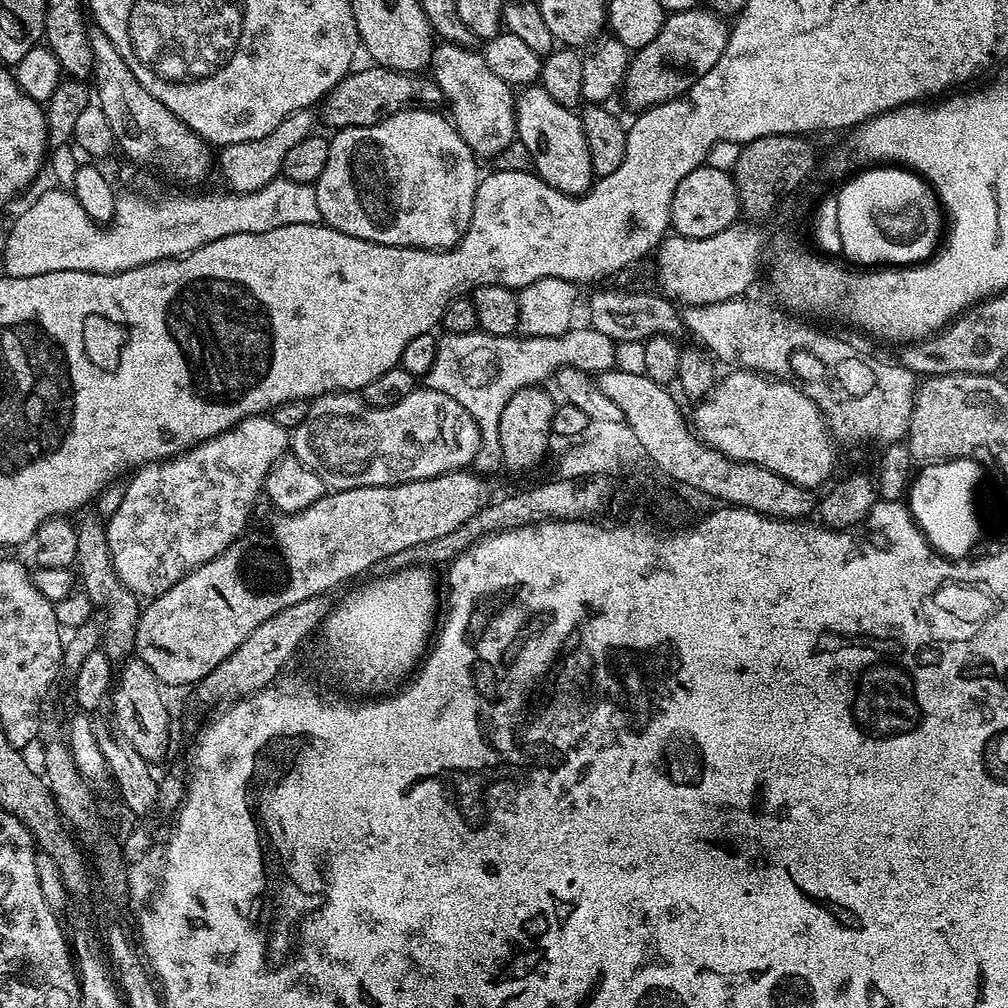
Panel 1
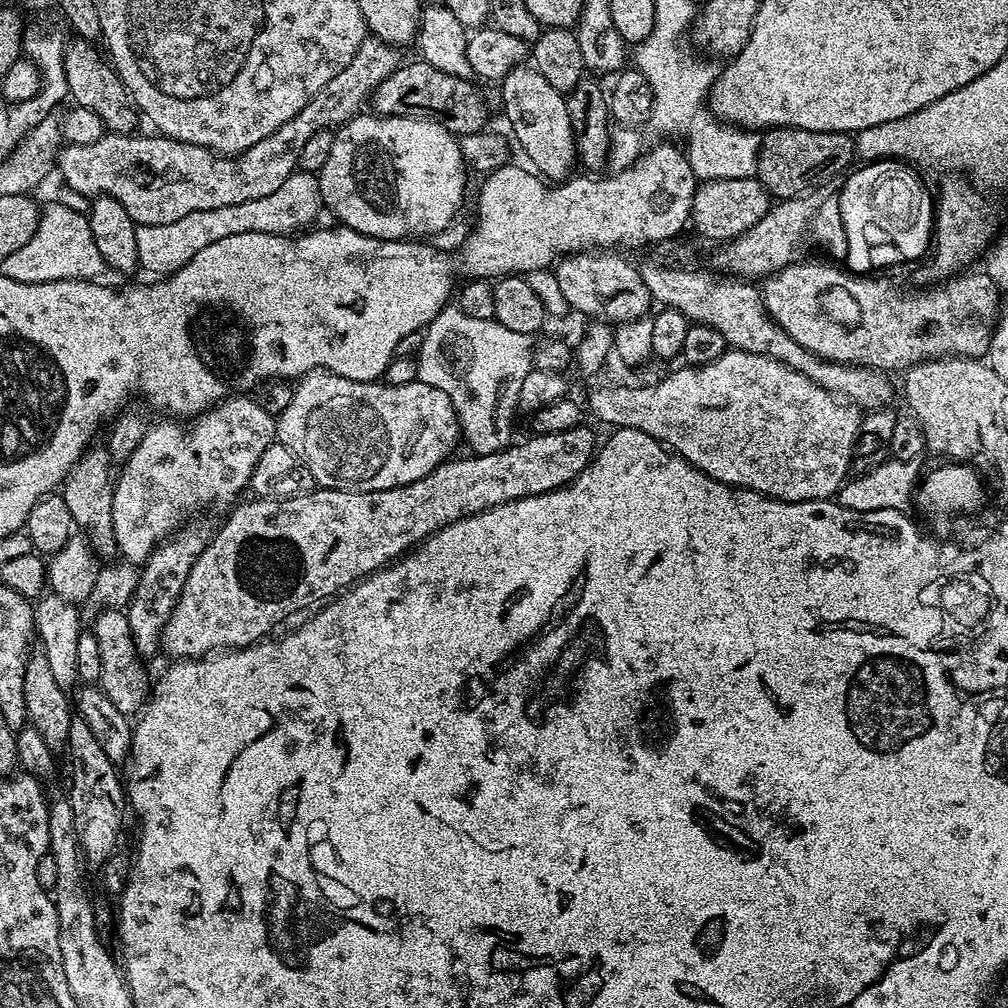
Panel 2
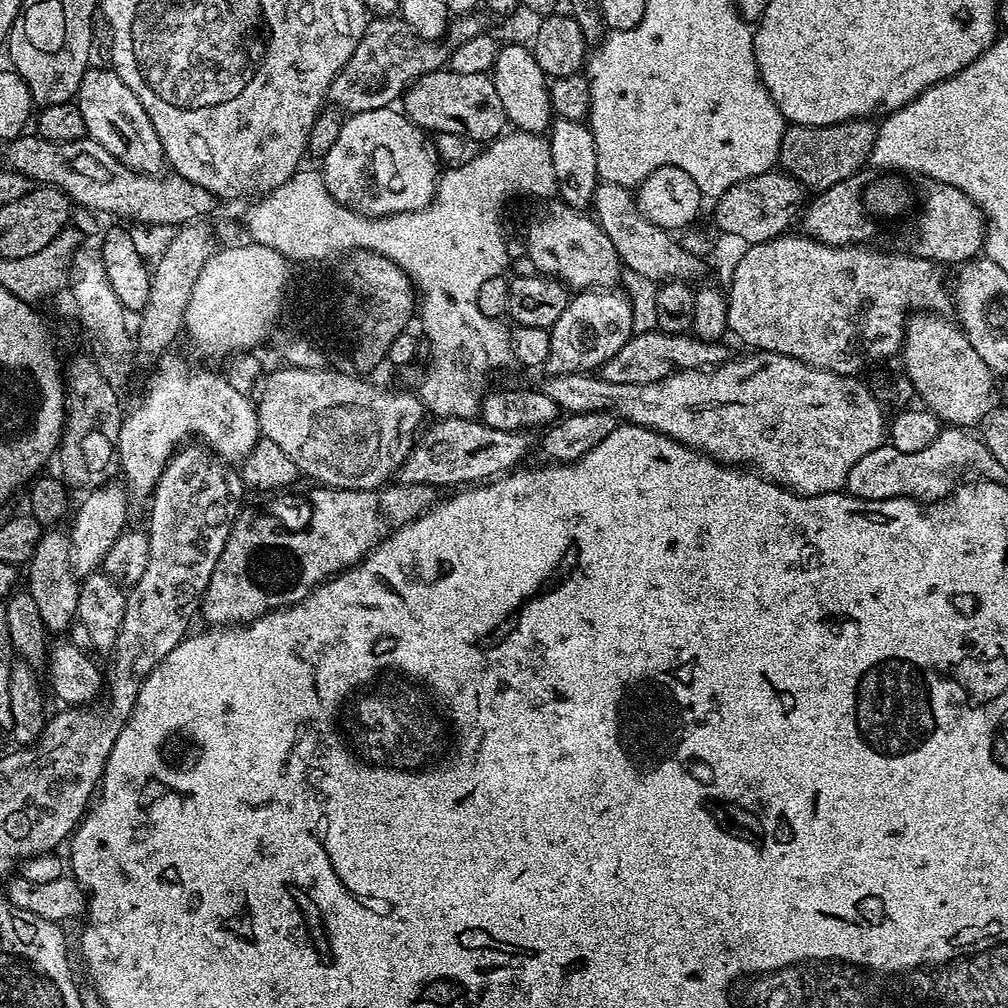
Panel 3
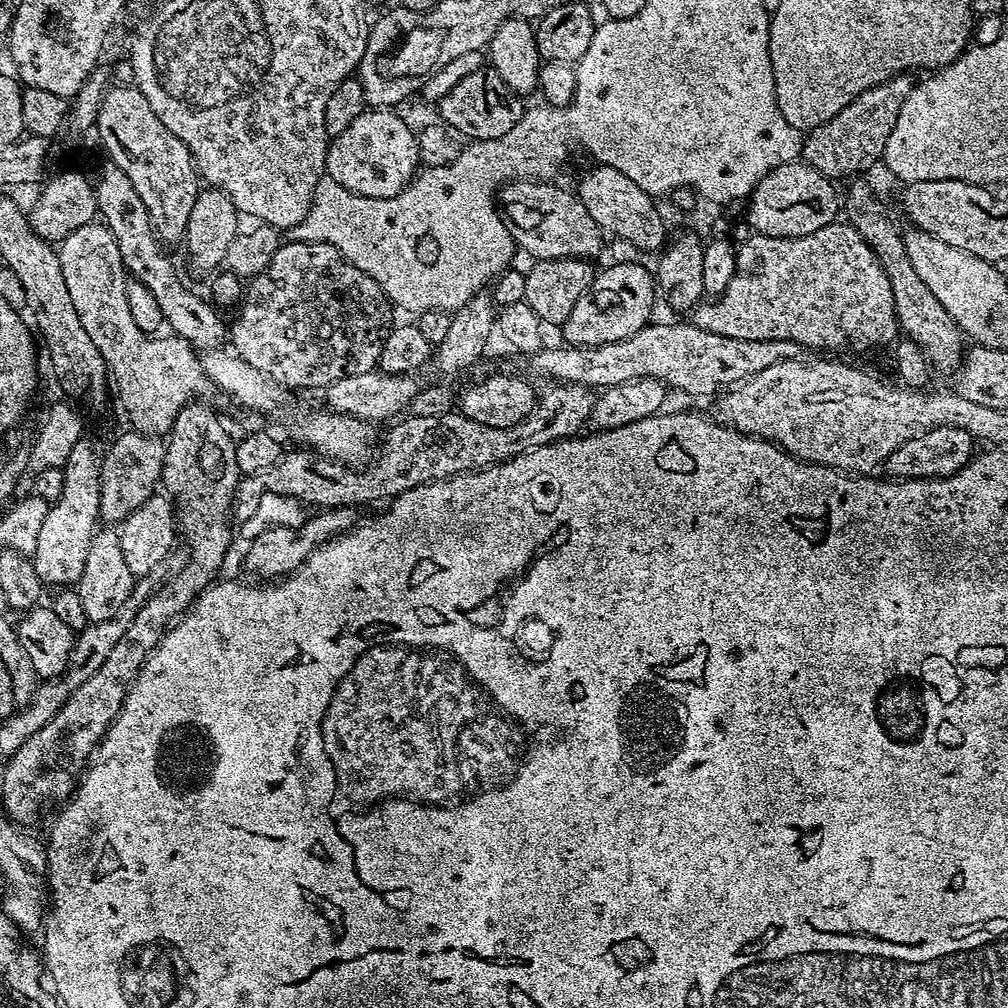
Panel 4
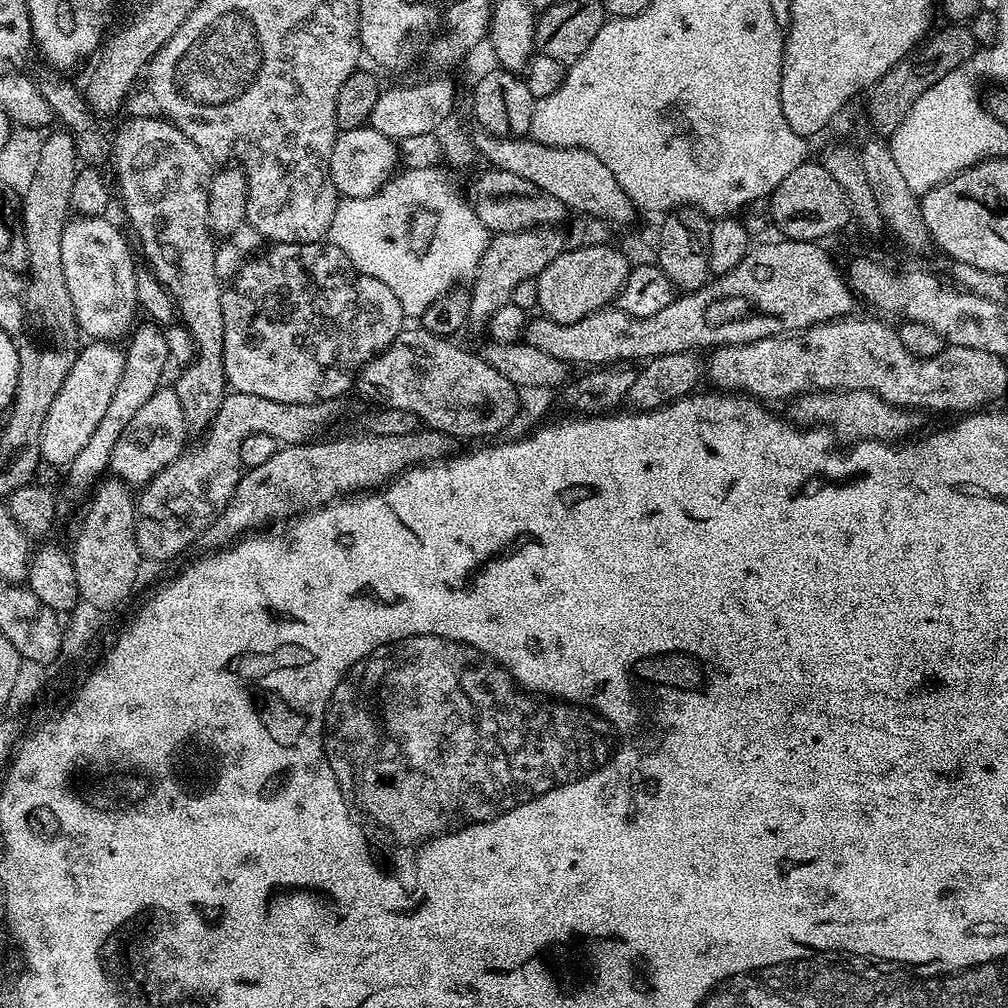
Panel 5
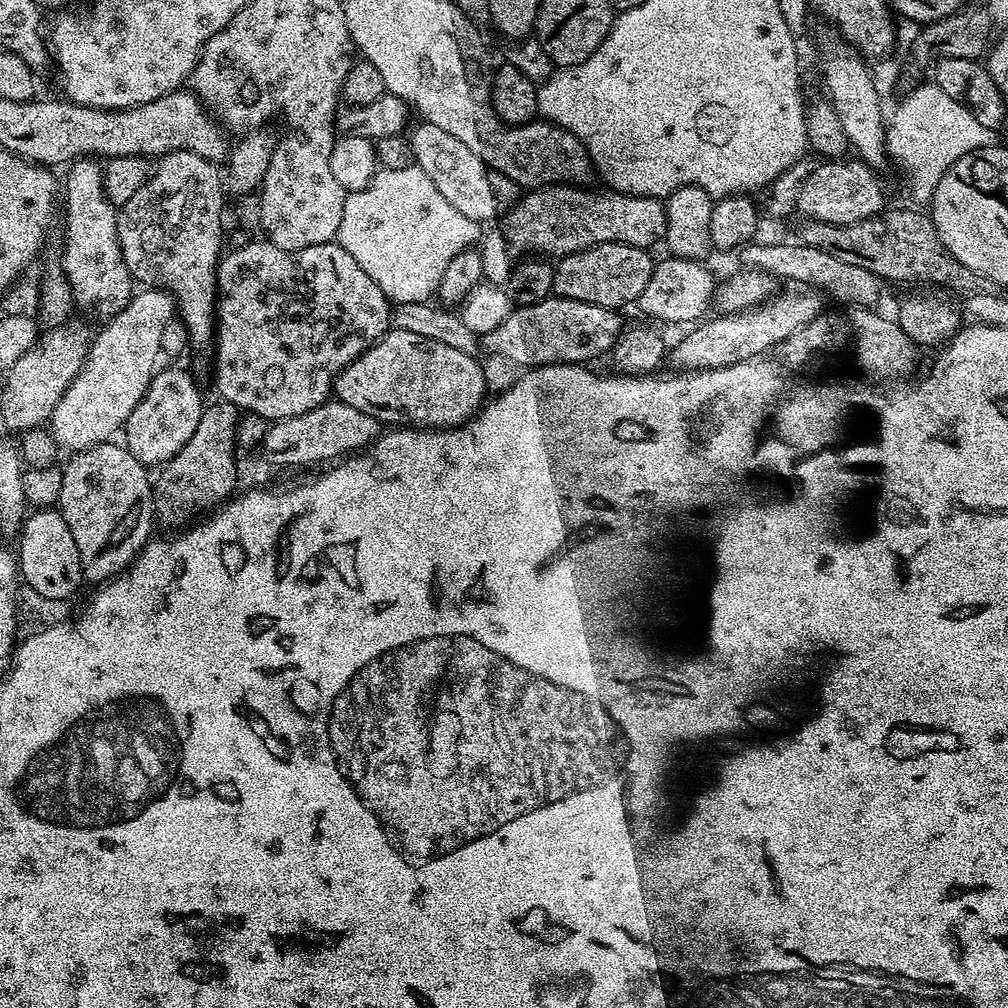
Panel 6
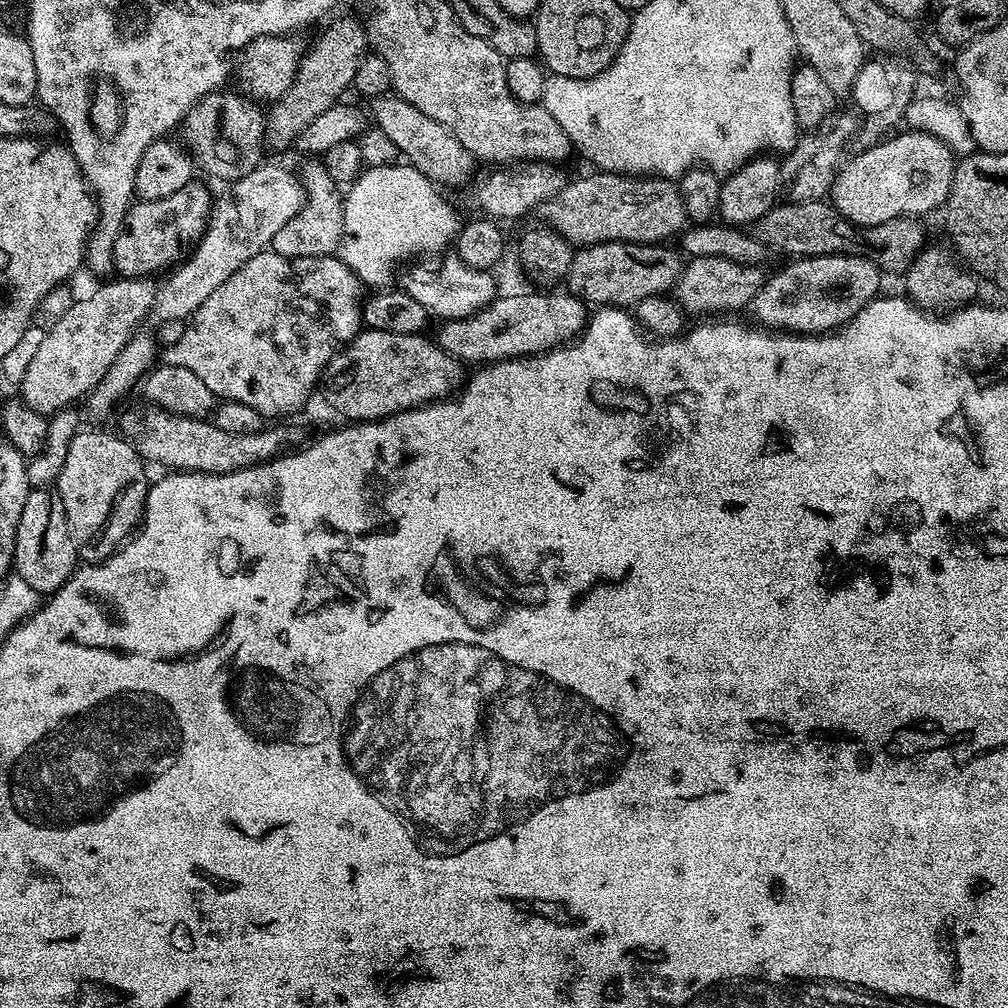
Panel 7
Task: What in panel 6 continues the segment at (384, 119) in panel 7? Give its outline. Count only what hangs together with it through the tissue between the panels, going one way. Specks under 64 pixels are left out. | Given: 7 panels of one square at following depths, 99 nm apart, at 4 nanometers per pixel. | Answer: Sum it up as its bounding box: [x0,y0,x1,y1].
[410,122,521,222]

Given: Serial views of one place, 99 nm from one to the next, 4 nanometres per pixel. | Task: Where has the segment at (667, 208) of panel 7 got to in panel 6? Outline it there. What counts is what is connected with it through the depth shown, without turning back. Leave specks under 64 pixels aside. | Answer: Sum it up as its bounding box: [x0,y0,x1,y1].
[478,184,666,285]

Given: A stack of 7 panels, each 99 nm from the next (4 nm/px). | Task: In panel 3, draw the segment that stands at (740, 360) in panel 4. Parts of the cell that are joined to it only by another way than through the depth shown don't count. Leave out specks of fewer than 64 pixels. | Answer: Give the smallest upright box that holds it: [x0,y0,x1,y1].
[598,330,730,384]

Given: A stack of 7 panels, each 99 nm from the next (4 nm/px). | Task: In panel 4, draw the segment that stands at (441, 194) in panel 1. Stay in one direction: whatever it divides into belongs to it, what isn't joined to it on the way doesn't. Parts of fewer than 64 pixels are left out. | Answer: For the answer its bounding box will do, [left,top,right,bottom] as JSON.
[326,110,421,200]

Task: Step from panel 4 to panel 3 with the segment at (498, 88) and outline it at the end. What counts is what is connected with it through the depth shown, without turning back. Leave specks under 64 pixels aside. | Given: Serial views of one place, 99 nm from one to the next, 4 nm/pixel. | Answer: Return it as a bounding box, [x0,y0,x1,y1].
[402,70,508,142]

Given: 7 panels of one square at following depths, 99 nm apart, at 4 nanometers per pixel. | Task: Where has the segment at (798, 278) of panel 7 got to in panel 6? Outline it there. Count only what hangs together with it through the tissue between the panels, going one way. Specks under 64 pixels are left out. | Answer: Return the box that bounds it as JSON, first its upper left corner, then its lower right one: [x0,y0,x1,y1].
[668,290,823,371]

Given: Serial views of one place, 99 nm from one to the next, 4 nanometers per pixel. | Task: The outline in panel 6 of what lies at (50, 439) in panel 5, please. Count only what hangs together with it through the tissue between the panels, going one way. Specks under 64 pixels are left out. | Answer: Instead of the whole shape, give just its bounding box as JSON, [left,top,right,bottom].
[50,287,177,452]

